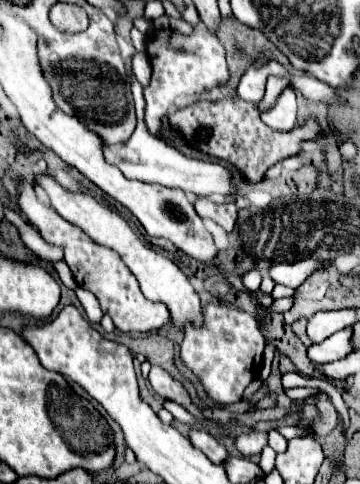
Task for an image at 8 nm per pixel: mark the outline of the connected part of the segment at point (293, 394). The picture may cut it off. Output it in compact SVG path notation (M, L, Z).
M294 387L294 389L286 389L284 391L290 399L294 399L294 401L304 401L304 399L308 399L308 397L314 397L316 393L320 393L318 389L304 389L304 387Z

